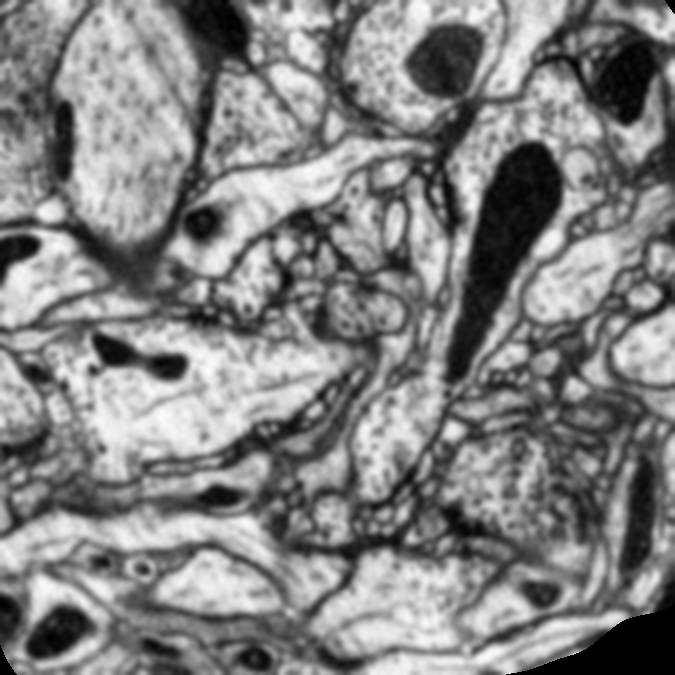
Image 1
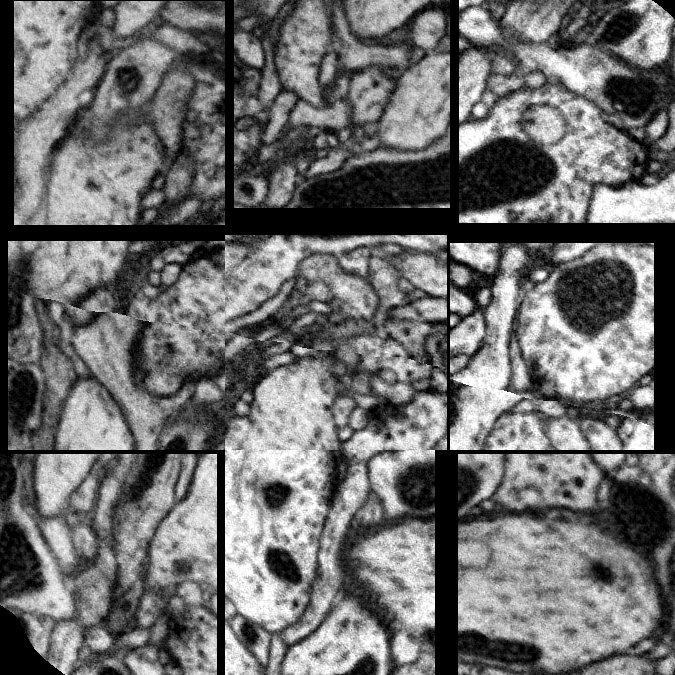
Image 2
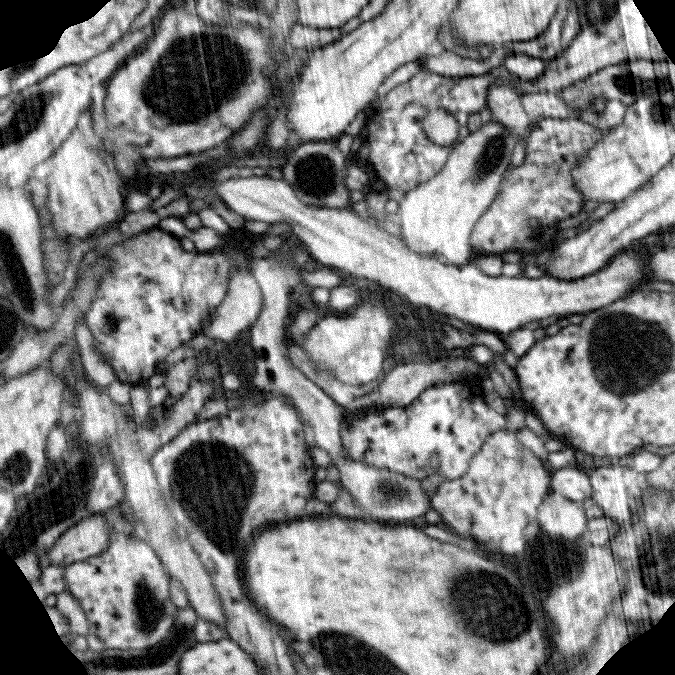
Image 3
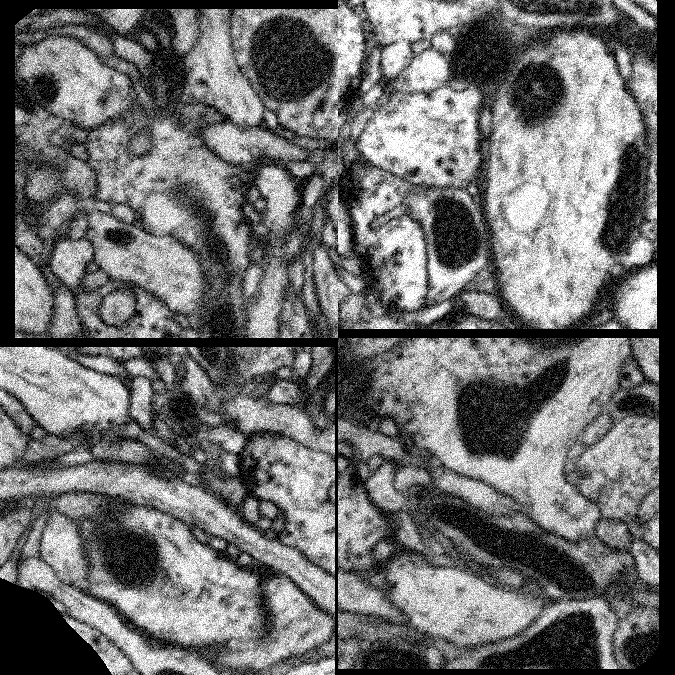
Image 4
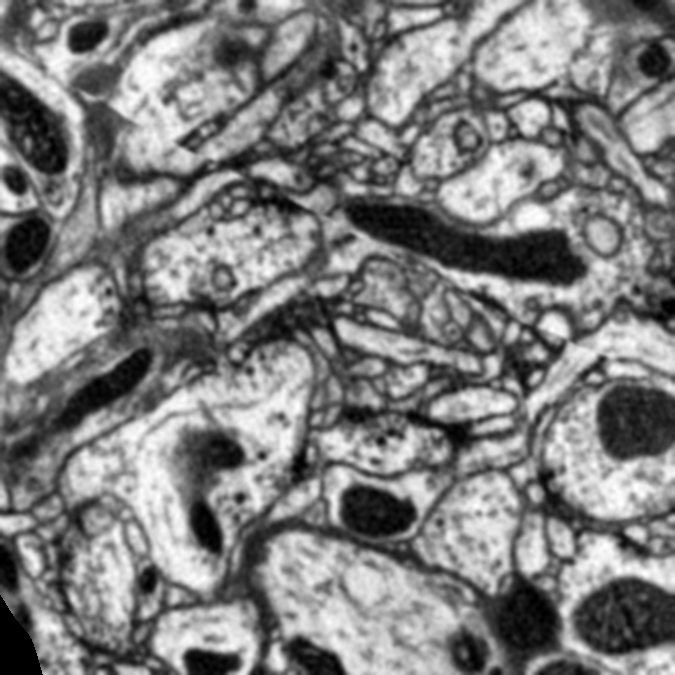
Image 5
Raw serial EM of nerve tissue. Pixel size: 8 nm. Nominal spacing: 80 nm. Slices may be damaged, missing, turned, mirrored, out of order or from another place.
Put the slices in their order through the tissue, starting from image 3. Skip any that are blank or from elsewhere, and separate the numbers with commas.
3, 4, 5, 2, 1

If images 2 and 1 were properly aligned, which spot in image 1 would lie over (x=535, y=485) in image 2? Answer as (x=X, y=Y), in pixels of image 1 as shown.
(x=228, y=138)

